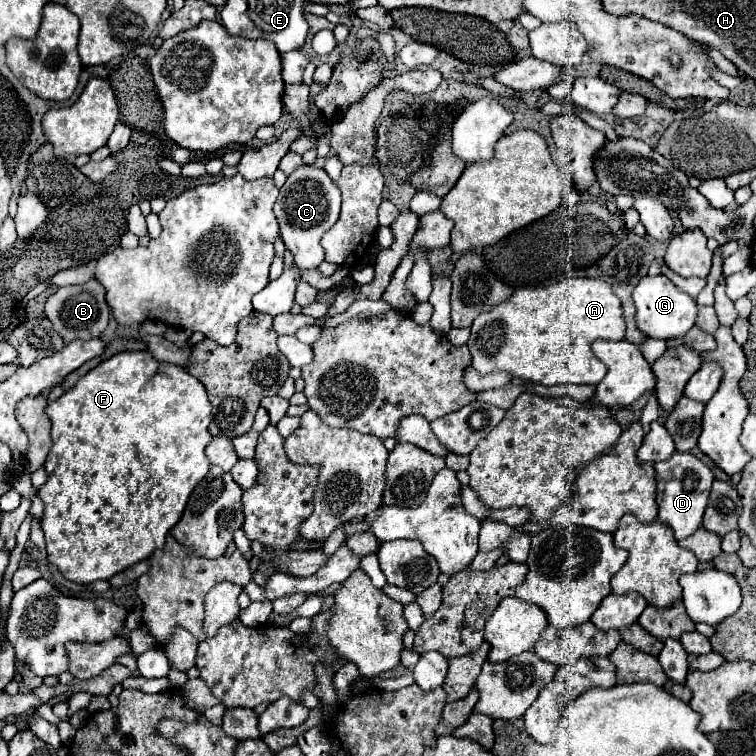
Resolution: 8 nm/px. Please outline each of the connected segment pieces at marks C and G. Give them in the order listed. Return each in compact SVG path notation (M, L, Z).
M300 165L294 169L286 183L280 187L274 213L280 223L280 235L286 249L294 255L298 269L316 269L324 261L324 249L320 245L322 235L338 221L340 215L340 189L318 165Z
M666 275L656 277L642 277L640 283L634 289L634 303L636 303L636 325L646 337L658 337L658 339L672 339L686 335L696 321L696 301L680 291Z

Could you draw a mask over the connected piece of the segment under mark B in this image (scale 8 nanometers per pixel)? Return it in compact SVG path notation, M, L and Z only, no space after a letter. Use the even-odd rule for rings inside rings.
M90 279L84 285L60 287L46 301L46 317L52 321L54 329L58 329L58 333L62 335L62 339L66 343L74 341L74 339L88 341L88 339L100 337L108 325L108 319L110 319L110 309L104 299L104 287L96 279Z

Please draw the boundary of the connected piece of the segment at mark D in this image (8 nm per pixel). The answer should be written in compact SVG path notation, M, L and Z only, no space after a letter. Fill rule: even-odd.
M676 451L668 461L656 463L654 469L656 469L656 483L658 483L656 487L658 519L668 527L672 527L674 537L678 541L686 539L702 525L702 515L706 509L708 493L712 489L714 473L704 461L700 461L692 453L682 453L682 451Z

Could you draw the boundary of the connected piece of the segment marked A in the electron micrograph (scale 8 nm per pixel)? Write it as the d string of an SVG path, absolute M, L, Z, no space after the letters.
M570 277L562 279L550 287L522 287L514 295L494 307L492 311L482 313L472 323L472 335L468 347L472 353L472 367L480 373L508 371L514 377L524 381L534 381L540 385L598 385L606 375L606 365L592 353L592 343L596 339L622 339L624 337L624 317L620 299L614 295L612 287L600 279L588 277Z

